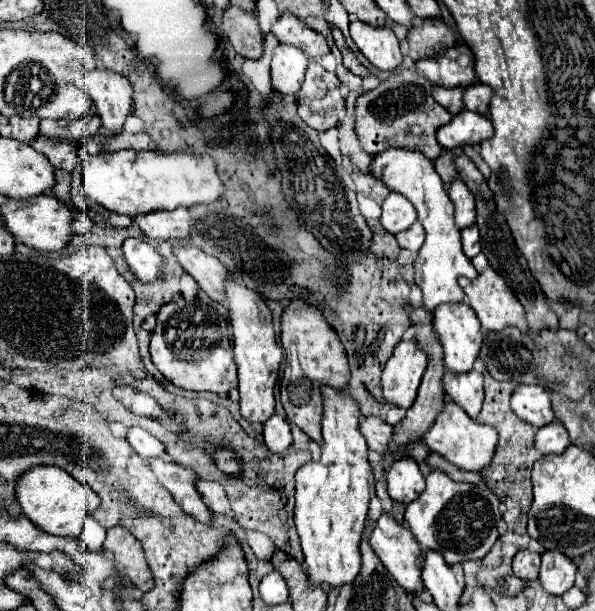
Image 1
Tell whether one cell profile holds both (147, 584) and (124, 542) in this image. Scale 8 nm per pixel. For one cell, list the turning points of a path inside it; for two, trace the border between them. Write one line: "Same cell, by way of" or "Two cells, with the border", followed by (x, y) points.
Same cell, by way of (144, 586)

